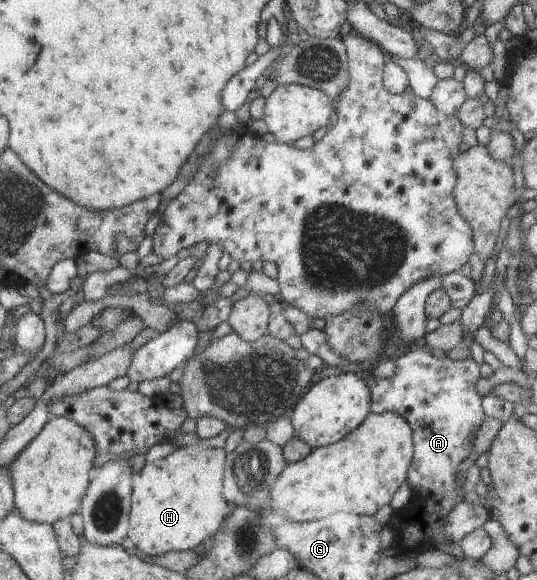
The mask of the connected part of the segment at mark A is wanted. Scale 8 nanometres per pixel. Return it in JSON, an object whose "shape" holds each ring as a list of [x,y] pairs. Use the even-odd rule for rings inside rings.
{"shape":[[[428,348],[410,349],[406,355],[395,360],[396,371],[388,378],[379,378],[365,373],[363,380],[371,390],[371,413],[381,414],[392,412],[403,417],[413,429],[413,456],[407,473],[407,481],[413,486],[412,499],[404,509],[394,511],[397,525],[394,532],[398,534],[398,551],[414,553],[435,549],[437,543],[451,544],[444,535],[443,527],[451,509],[464,501],[467,484],[458,488],[454,479],[456,469],[470,454],[473,446],[469,443],[471,433],[476,433],[478,427],[487,419],[483,412],[483,397],[476,391],[476,382],[481,377],[481,369],[472,357],[466,355],[465,360],[452,360],[448,356],[436,358]]]}

